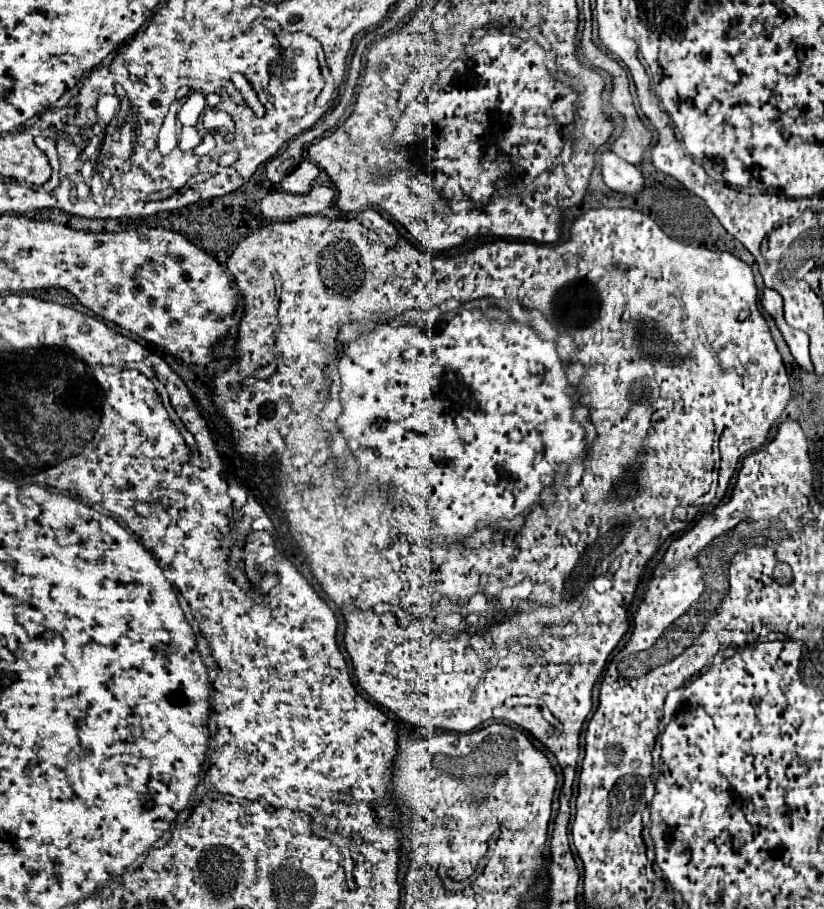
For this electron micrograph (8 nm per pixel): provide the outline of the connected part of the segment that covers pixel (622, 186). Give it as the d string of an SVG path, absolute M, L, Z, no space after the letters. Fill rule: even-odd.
M603 152L601 154L601 172L605 184L613 192L621 194L639 194L645 188L643 174L637 166L621 160L613 152Z

